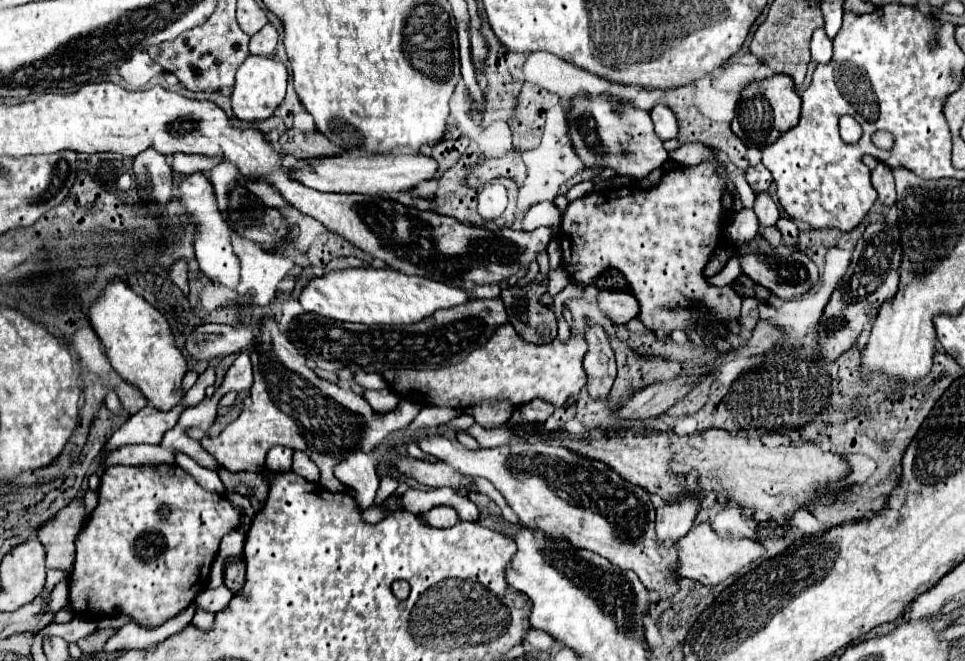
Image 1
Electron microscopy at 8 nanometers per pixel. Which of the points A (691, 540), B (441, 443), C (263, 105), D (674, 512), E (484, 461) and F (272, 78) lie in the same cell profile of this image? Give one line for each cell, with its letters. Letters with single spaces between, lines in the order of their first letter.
A
B E
C F
D

